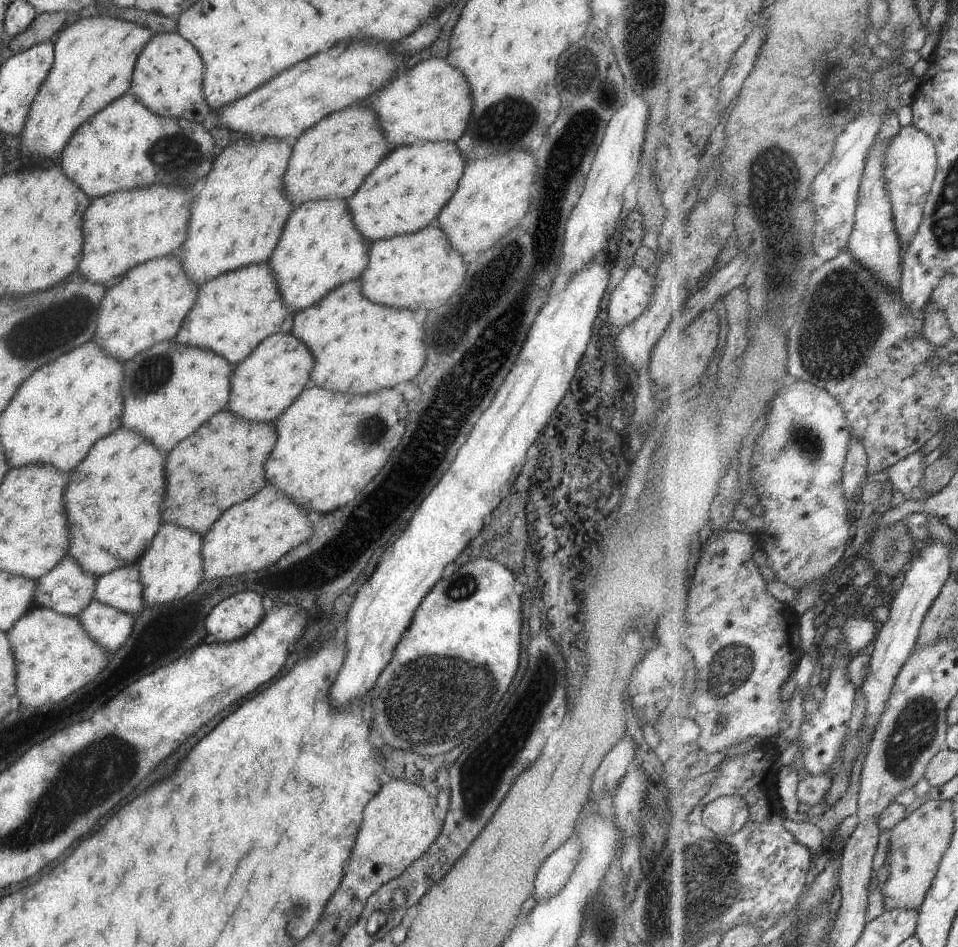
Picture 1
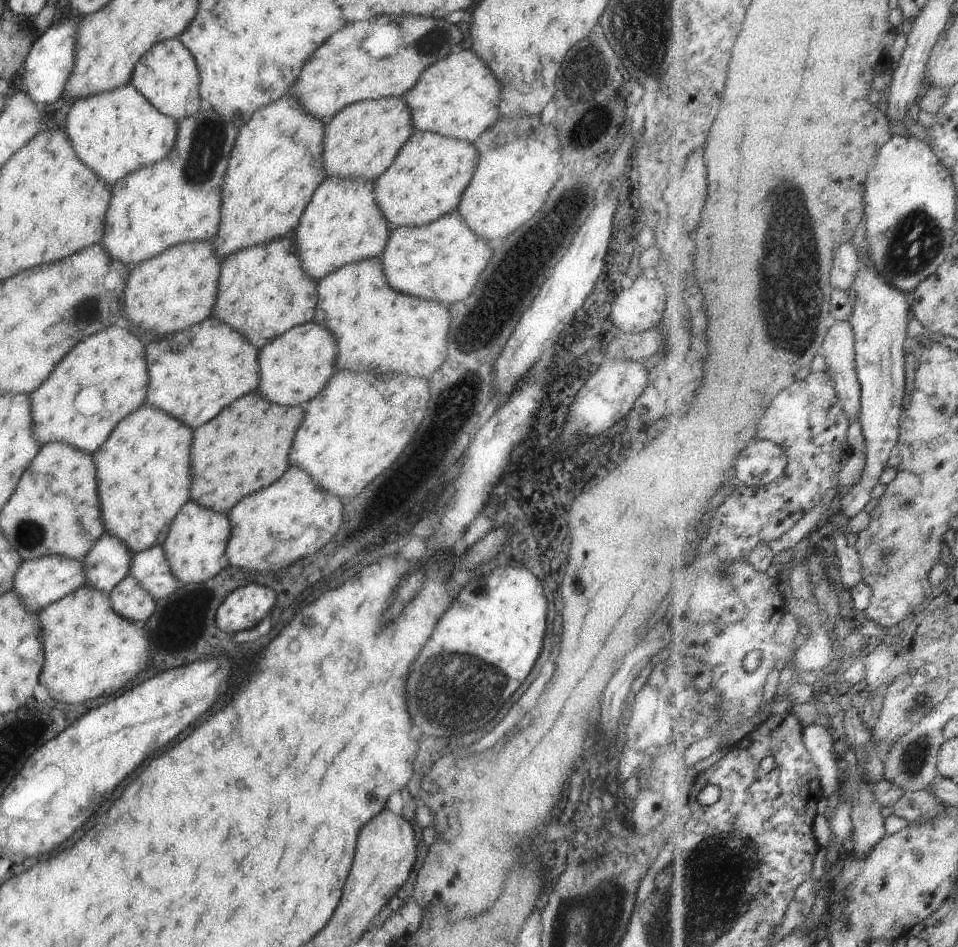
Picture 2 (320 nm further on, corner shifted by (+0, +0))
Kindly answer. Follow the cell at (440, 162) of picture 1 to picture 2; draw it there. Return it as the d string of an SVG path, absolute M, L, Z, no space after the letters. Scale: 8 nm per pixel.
M429 131L413 132L399 149L393 162L373 181L373 196L388 222L388 230L393 230L395 227L420 227L433 222L449 211L455 211L461 193L475 172L478 156L478 150L472 142Z

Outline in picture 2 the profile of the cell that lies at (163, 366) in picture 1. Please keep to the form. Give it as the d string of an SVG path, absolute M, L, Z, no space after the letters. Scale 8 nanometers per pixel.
M213 316L205 318L197 326L187 326L182 331L166 334L165 339L151 341L145 350L148 385L144 402L167 411L167 414L181 420L185 426L195 428L207 422L223 406L257 388L258 348Z

